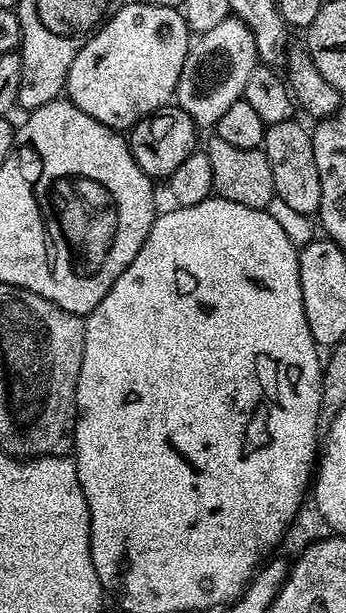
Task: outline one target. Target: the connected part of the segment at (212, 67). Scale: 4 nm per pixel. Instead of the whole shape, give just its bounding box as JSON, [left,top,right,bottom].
[176,16,258,129]

